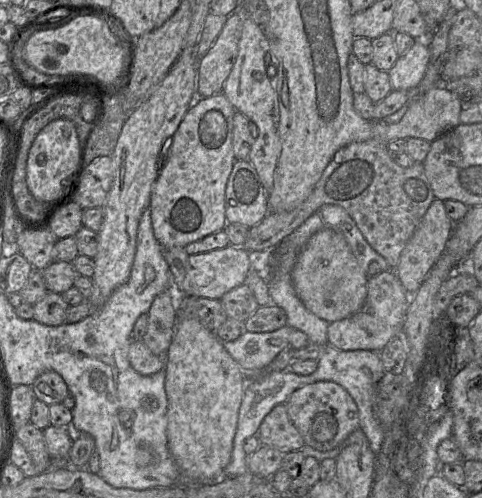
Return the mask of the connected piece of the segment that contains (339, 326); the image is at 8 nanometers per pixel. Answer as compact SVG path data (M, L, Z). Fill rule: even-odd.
M382 271L368 278L367 298L364 306L355 314L345 319L335 321L328 326L328 344L340 350L369 350L381 352L386 344L395 336L403 333L403 324L410 304L410 294L404 289L396 271Z

